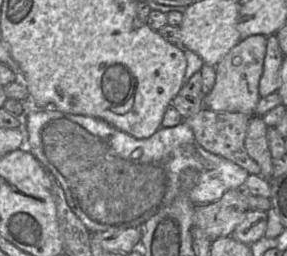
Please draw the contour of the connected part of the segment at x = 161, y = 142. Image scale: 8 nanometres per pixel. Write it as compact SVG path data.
M31 110L26 116L26 129L27 150L55 176L67 204L91 233L138 228L146 223L179 194L180 174L186 168L199 173L197 183L189 192L195 206L216 202L228 190L244 188L249 176L246 169L236 163L205 150L184 121L174 127L160 127L149 138L137 139L98 118L57 110Z

